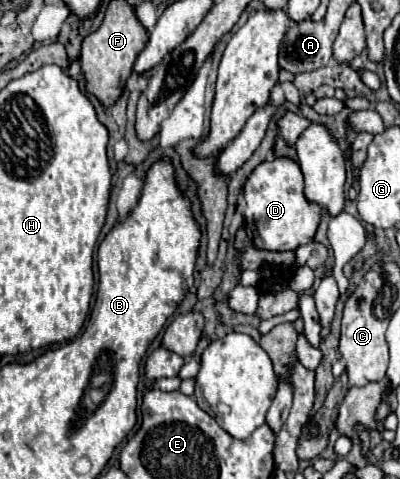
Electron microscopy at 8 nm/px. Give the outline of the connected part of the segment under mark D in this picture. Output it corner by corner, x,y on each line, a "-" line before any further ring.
287,157
275,161
263,161
249,175
245,187
245,225
253,233
255,249
265,251
295,251
301,245
313,241
313,235
321,221
321,207
313,205
303,195
303,173
299,165

